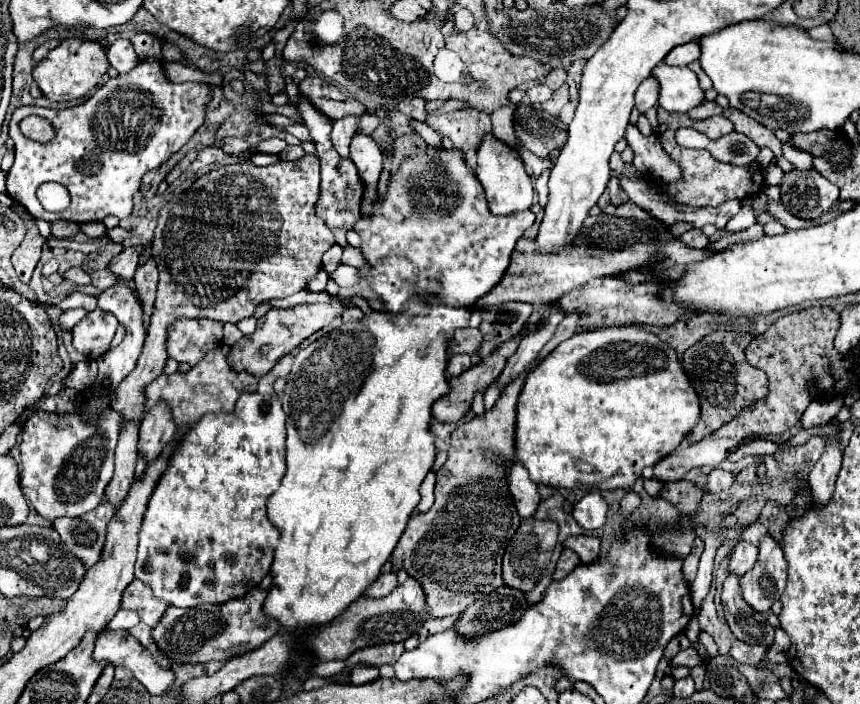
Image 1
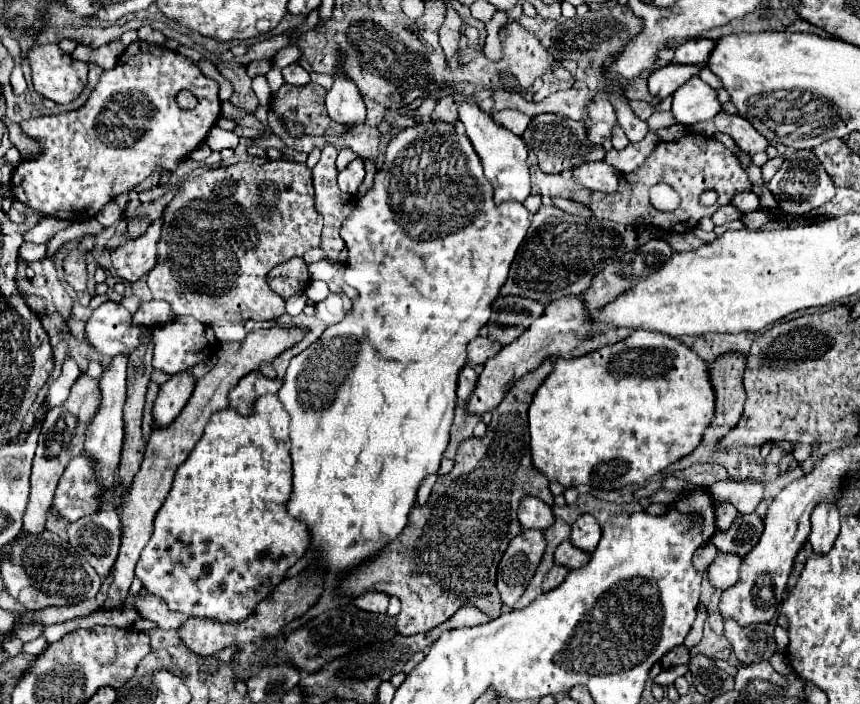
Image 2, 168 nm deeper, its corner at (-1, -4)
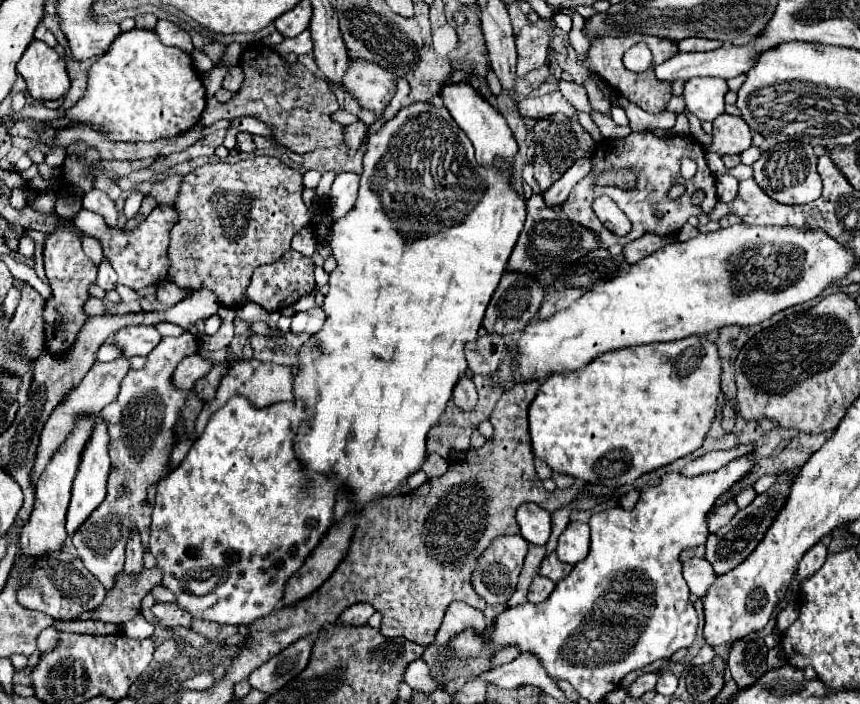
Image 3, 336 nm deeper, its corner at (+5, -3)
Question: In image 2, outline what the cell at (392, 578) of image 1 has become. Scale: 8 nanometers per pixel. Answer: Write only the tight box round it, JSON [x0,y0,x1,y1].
[354,593,390,613]

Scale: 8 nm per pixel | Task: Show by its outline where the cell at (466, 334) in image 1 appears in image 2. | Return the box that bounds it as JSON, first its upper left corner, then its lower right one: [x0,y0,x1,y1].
[468,337,502,365]

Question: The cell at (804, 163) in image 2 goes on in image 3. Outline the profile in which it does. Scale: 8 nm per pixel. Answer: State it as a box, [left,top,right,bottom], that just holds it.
[754,144,822,204]

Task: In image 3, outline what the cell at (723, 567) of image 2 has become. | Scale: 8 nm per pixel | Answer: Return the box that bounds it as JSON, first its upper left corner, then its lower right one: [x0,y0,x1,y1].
[682,558,716,598]

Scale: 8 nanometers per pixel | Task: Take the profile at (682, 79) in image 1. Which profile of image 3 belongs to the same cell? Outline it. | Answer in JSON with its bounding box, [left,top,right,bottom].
[684,78,728,122]

